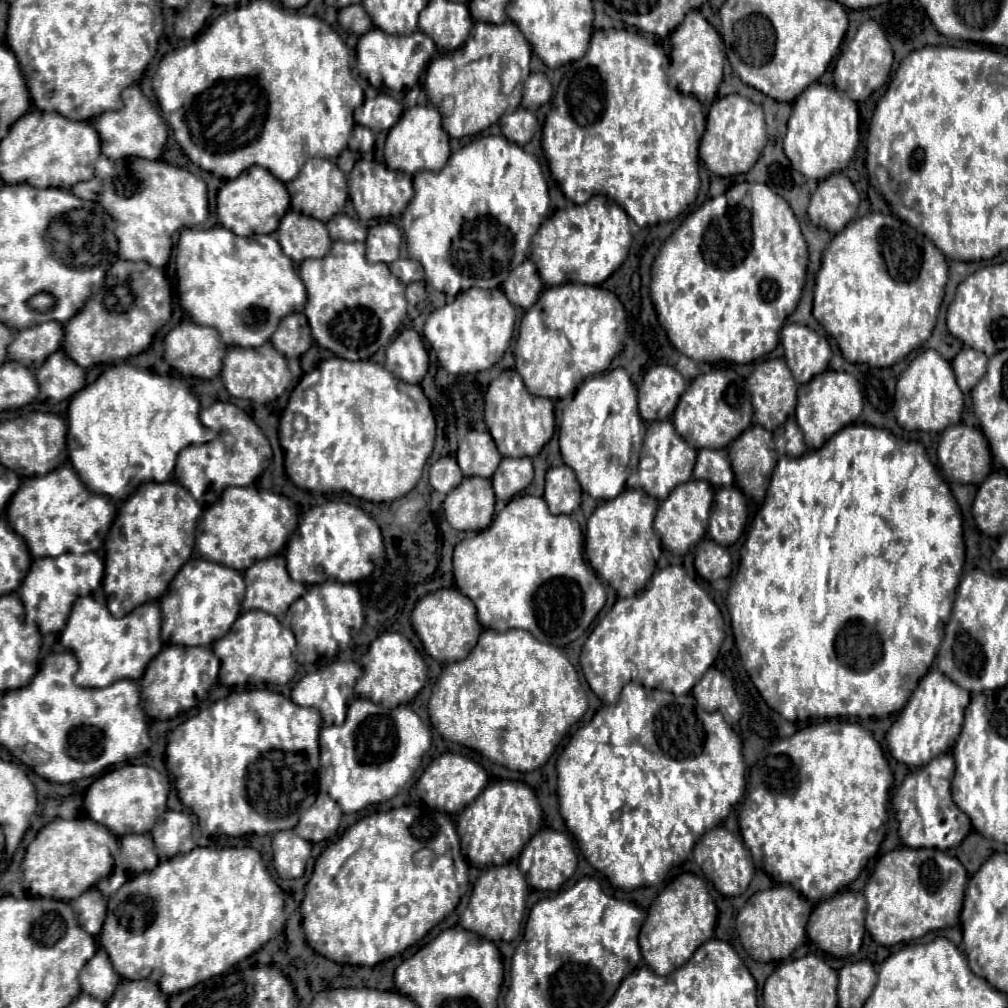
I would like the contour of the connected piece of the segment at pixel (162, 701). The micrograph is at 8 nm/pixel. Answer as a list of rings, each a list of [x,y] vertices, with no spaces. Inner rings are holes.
[[[178,645],[163,647],[161,653],[147,665],[141,681],[141,707],[155,720],[167,720],[187,711],[218,681],[220,661],[214,653],[201,646],[185,648]]]

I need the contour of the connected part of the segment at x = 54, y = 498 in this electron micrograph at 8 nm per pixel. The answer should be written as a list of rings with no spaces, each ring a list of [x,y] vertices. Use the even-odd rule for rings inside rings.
[[[59,467],[43,477],[27,477],[7,507],[7,523],[19,533],[31,555],[59,557],[61,553],[87,553],[103,547],[103,535],[107,533],[115,513],[105,495],[87,493],[73,467]]]

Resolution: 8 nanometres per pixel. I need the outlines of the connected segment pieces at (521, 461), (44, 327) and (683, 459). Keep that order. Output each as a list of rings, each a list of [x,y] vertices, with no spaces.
[[[505,457],[491,477],[495,497],[501,501],[511,501],[533,481],[533,465],[529,457]]]
[[[47,321],[15,335],[13,345],[9,345],[9,359],[19,361],[29,369],[43,365],[49,353],[57,351],[63,341],[63,325],[57,321]]]
[[[665,419],[665,421],[653,421],[647,427],[647,435],[645,435],[643,449],[641,449],[641,459],[647,459],[647,457],[653,459],[655,465],[651,469],[639,469],[639,471],[631,472],[626,482],[627,487],[645,489],[645,493],[663,501],[677,485],[691,479],[693,465],[697,459],[697,451],[693,447],[689,447],[683,441],[683,437],[675,431],[673,423],[669,419]]]

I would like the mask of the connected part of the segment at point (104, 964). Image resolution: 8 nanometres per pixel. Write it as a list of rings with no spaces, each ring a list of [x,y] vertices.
[[[99,949],[91,961],[81,969],[79,973],[81,991],[89,993],[91,997],[97,997],[99,1001],[109,1001],[117,985],[121,983],[121,977],[113,971],[113,965],[103,949]]]

